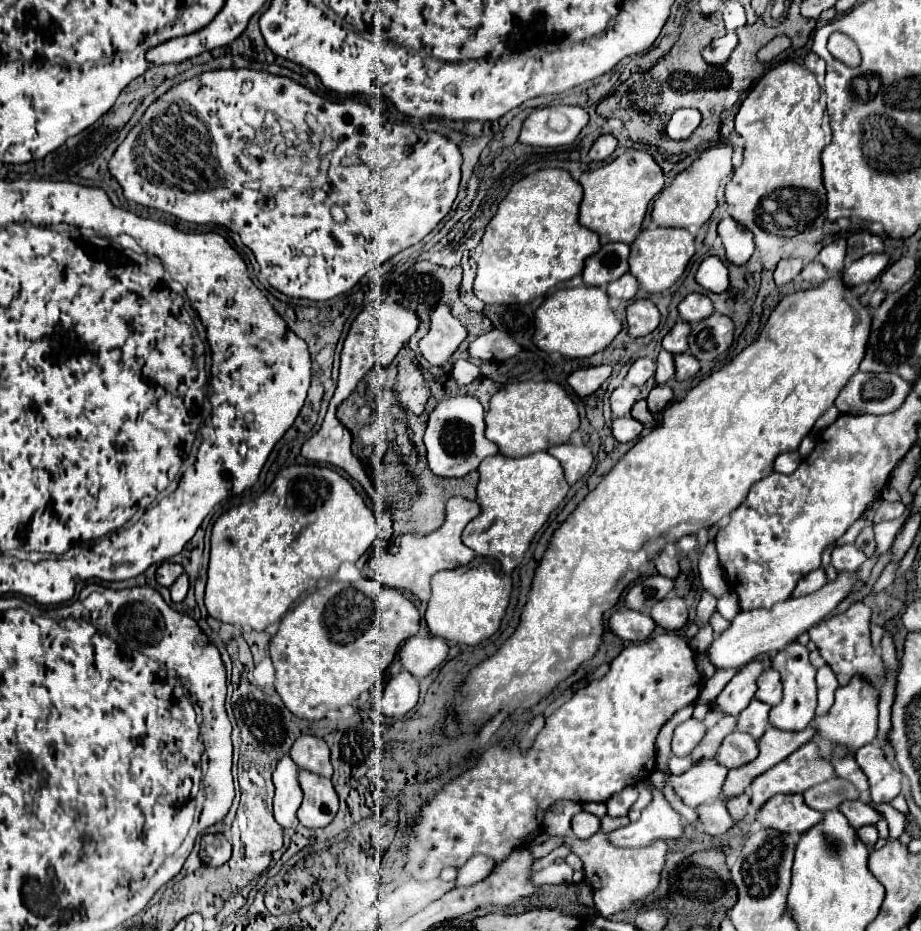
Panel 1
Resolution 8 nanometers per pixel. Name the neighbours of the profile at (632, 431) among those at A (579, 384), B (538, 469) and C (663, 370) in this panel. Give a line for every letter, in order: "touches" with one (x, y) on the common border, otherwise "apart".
A: apart
B: apart
C: apart

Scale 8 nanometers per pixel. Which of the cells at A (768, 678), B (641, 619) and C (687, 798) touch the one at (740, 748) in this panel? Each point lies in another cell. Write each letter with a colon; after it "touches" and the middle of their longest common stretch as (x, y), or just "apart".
A: apart
B: apart
C: touches (722, 764)

